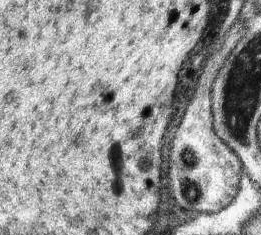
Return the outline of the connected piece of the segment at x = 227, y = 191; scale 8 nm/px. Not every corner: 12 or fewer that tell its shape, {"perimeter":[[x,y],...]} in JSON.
{"perimeter":[[235,21],[203,65],[171,141],[177,209],[215,213],[240,188],[237,154],[217,137],[211,89],[239,39]]}

